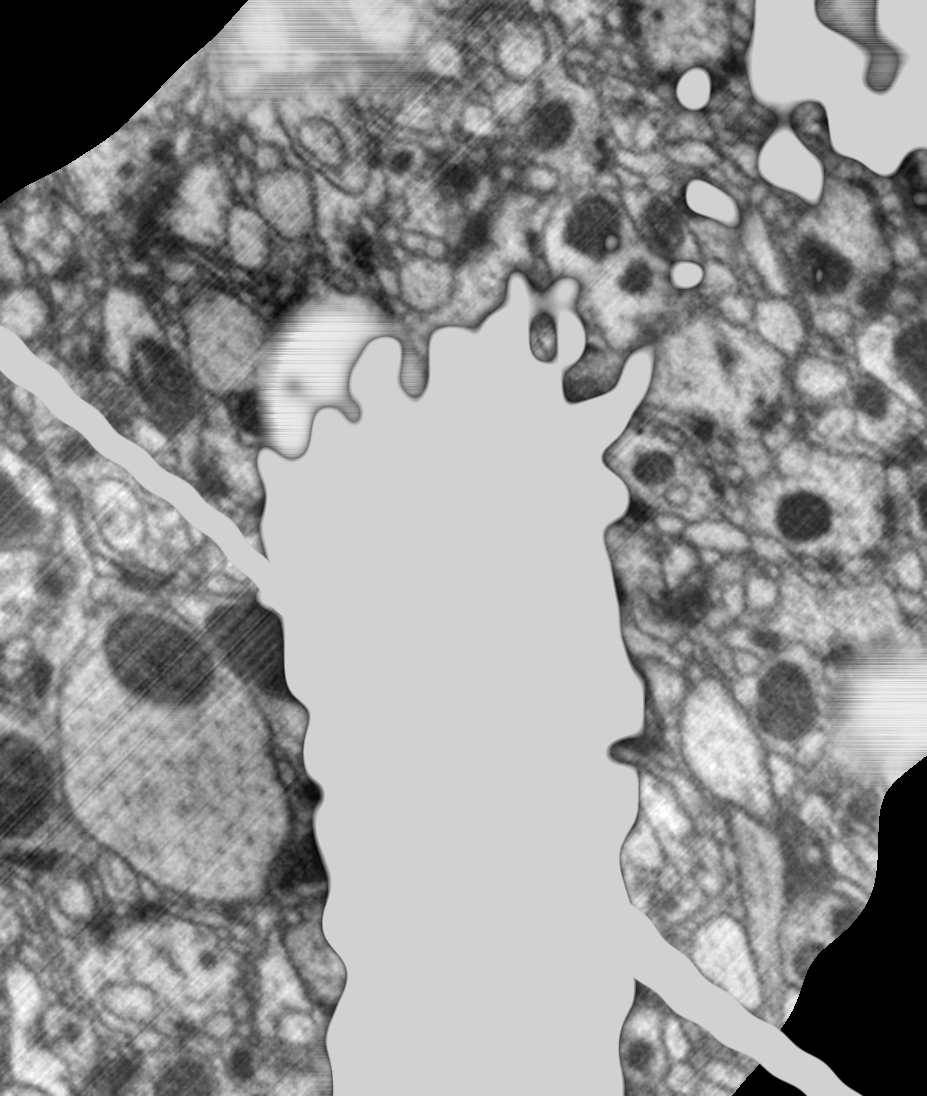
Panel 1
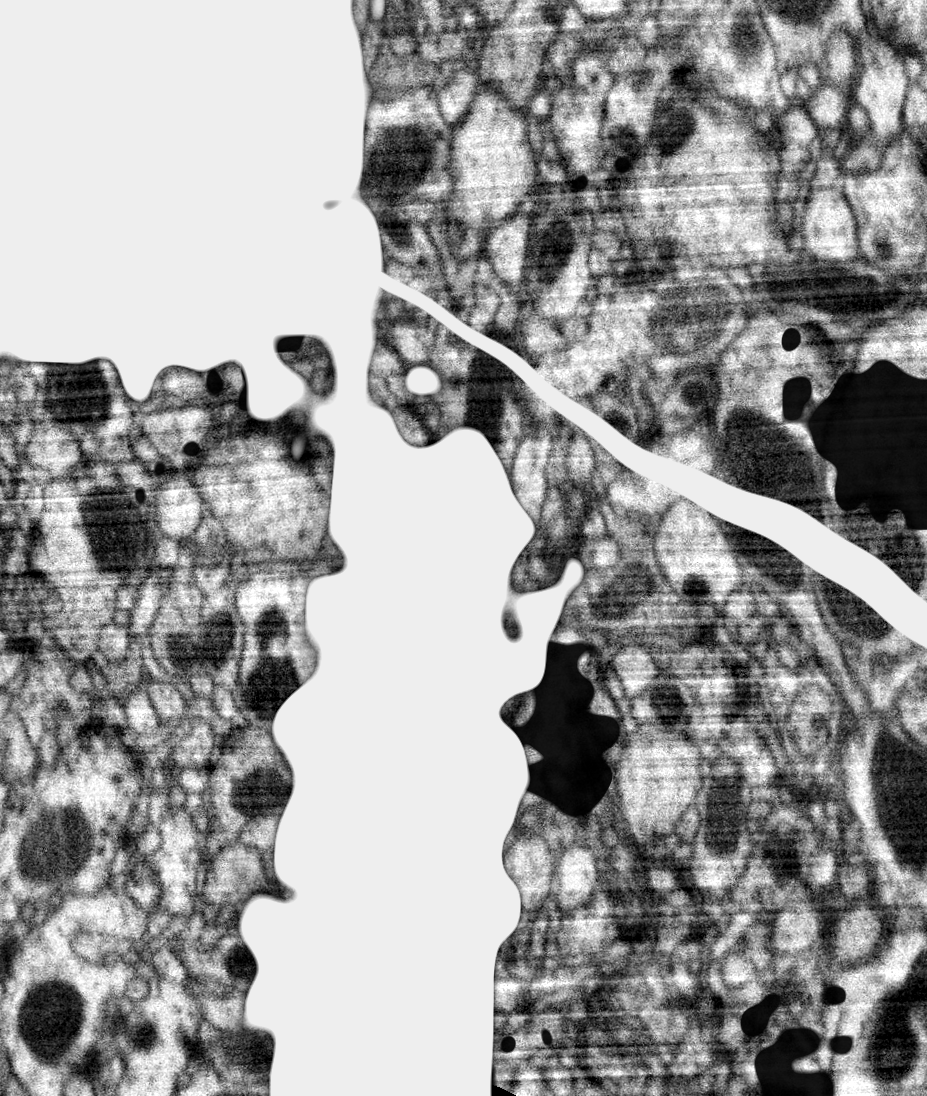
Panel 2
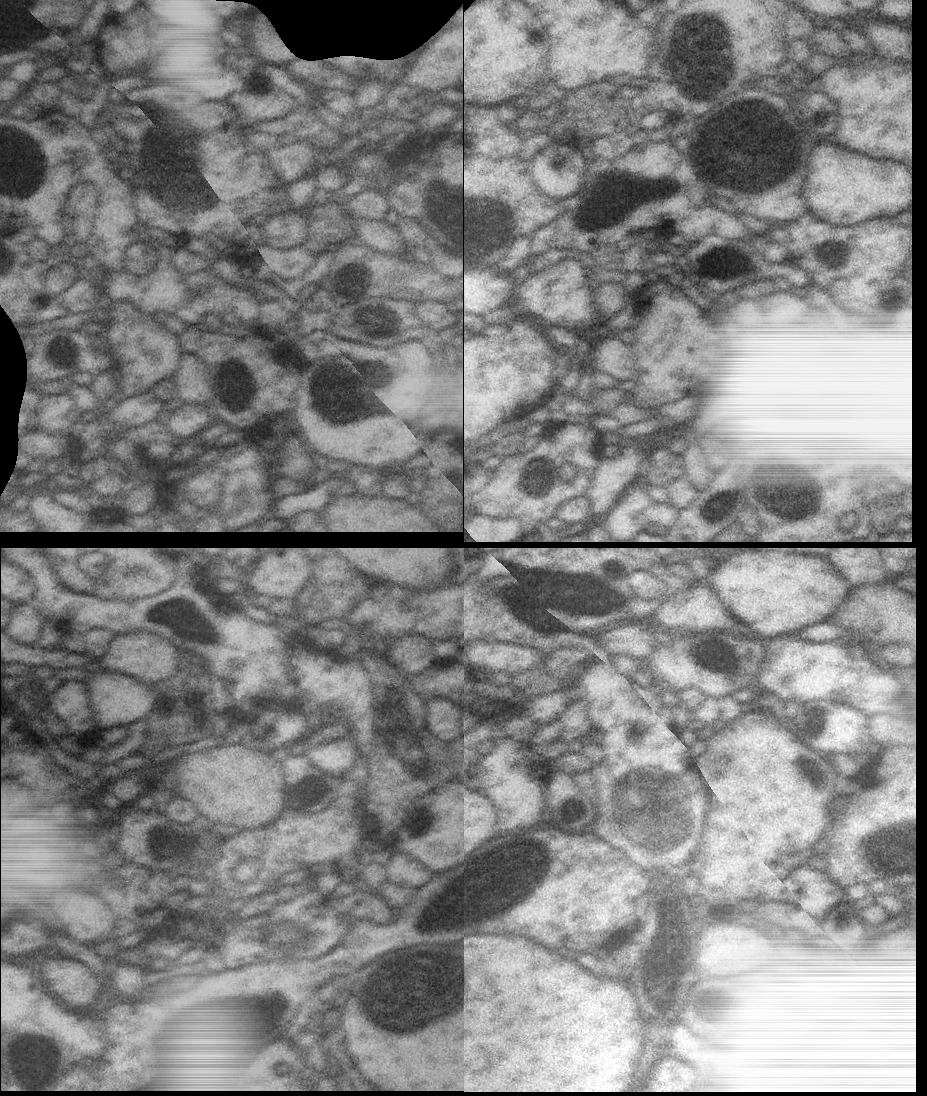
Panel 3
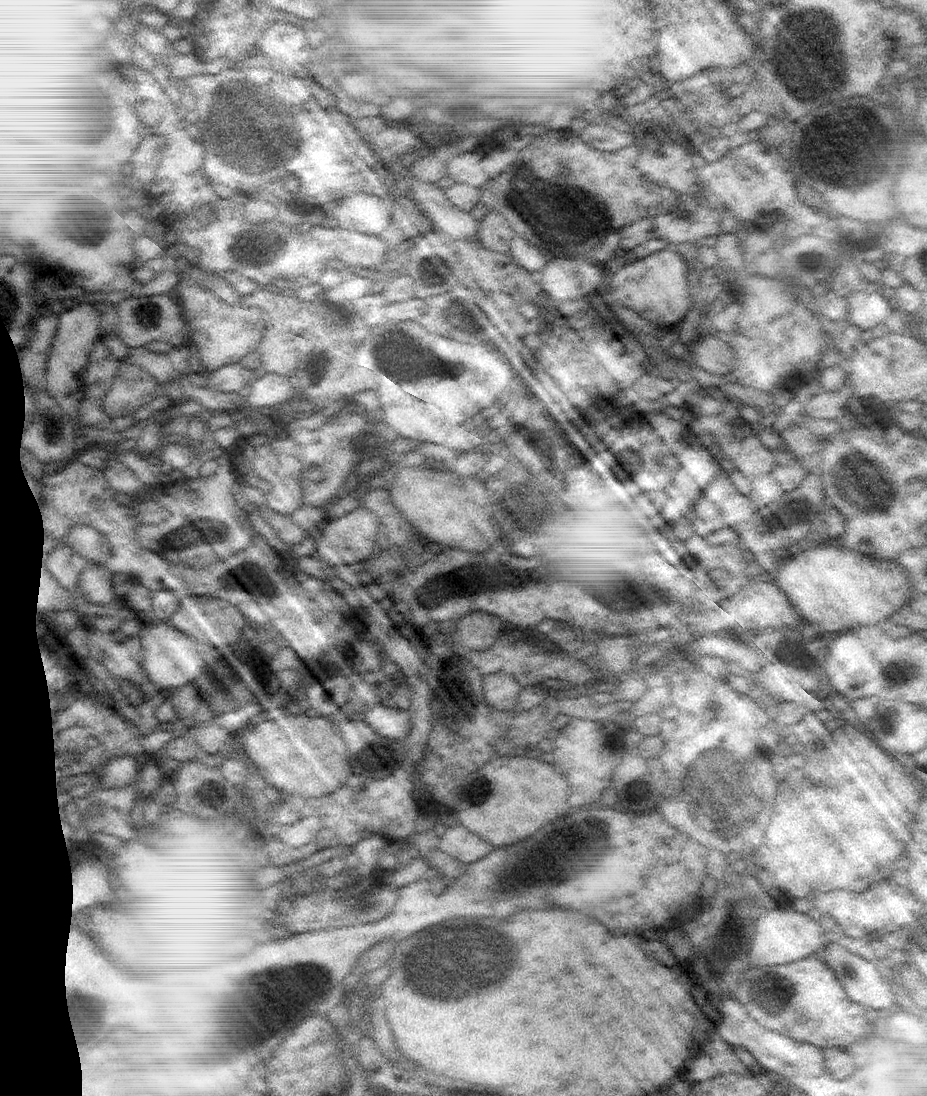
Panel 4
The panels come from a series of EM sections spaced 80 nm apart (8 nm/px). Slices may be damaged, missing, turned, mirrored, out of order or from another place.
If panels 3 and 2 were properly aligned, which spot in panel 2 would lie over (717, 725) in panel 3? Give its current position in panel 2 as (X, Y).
(627, 232)

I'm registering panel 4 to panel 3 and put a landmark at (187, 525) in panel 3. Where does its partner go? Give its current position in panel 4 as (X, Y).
(260, 499)

